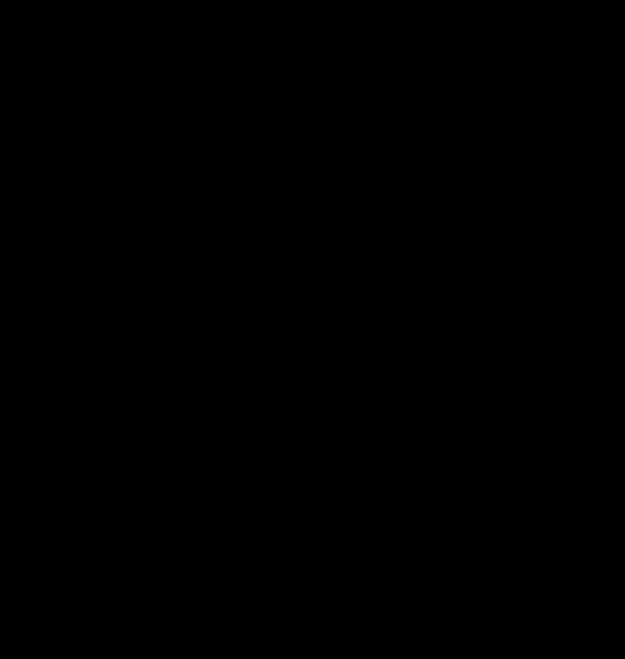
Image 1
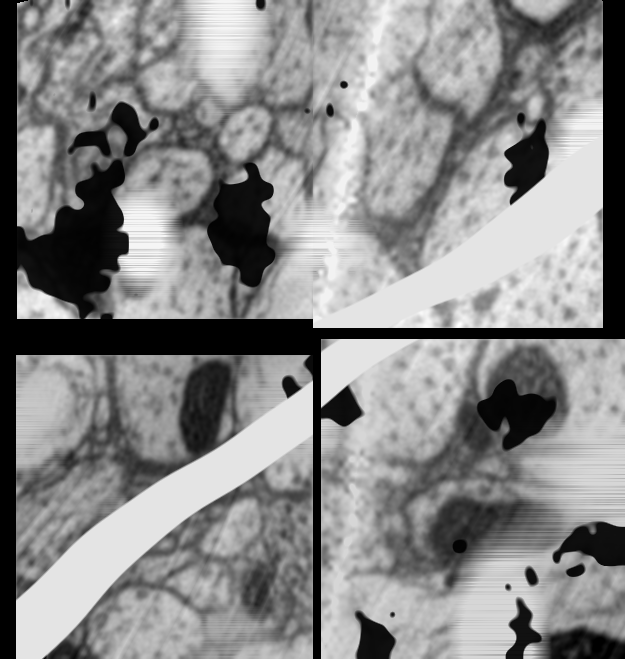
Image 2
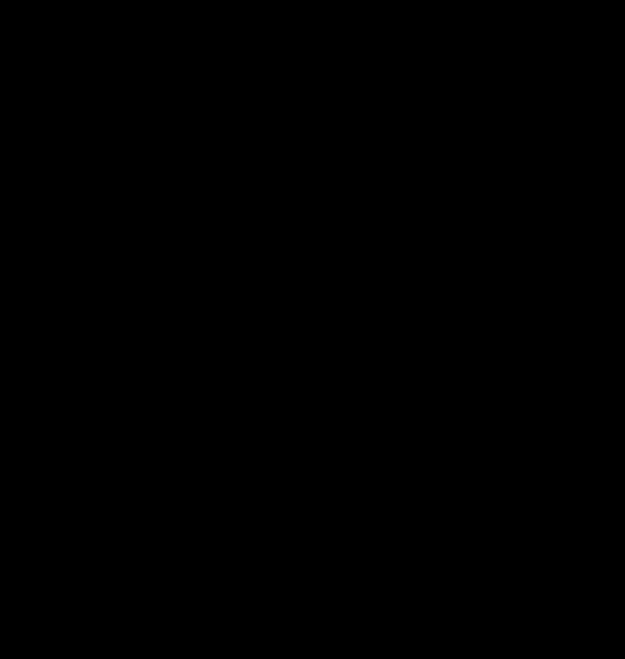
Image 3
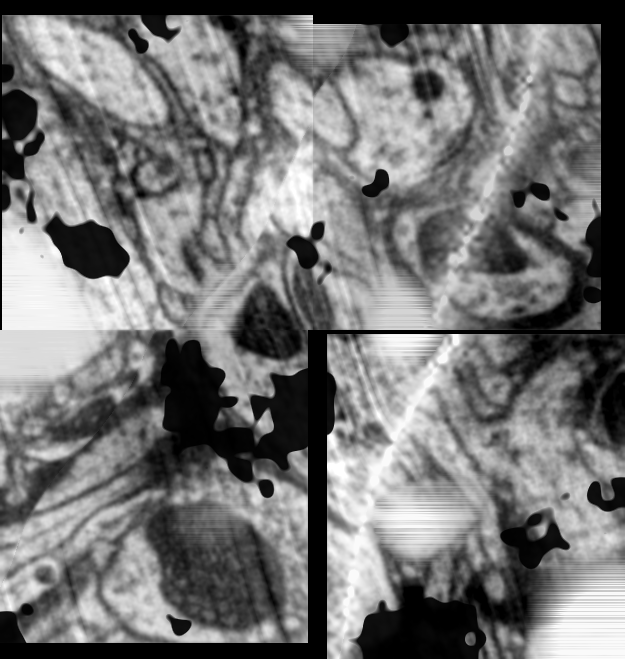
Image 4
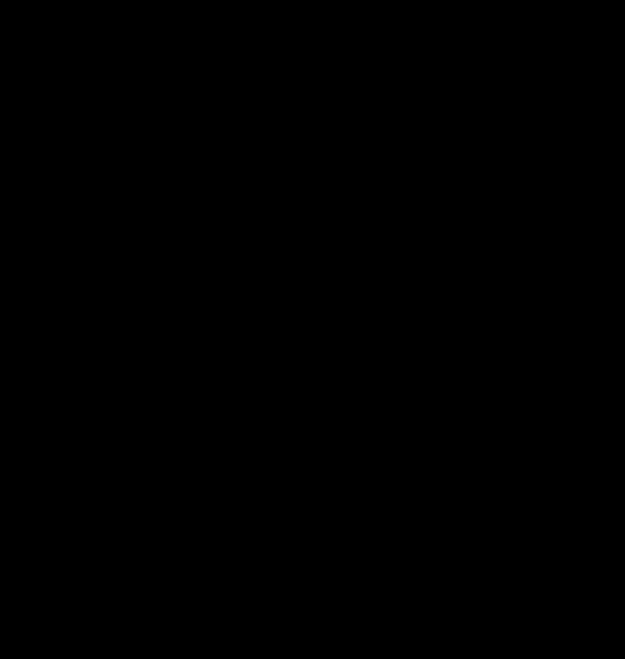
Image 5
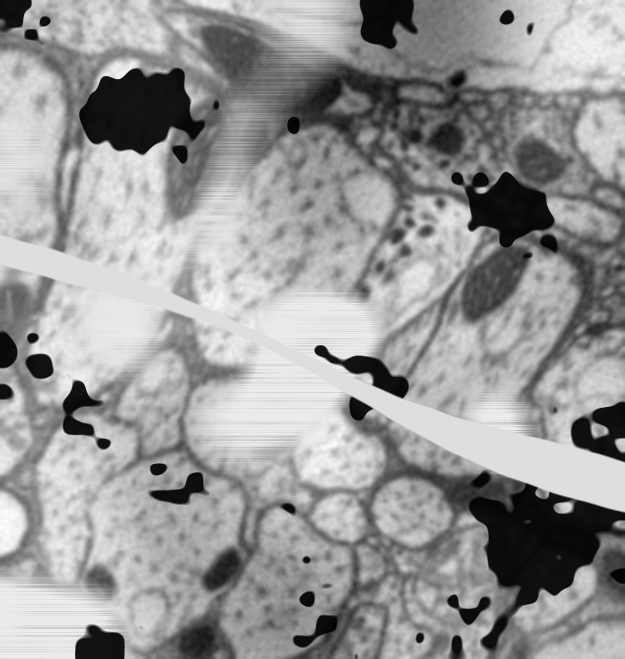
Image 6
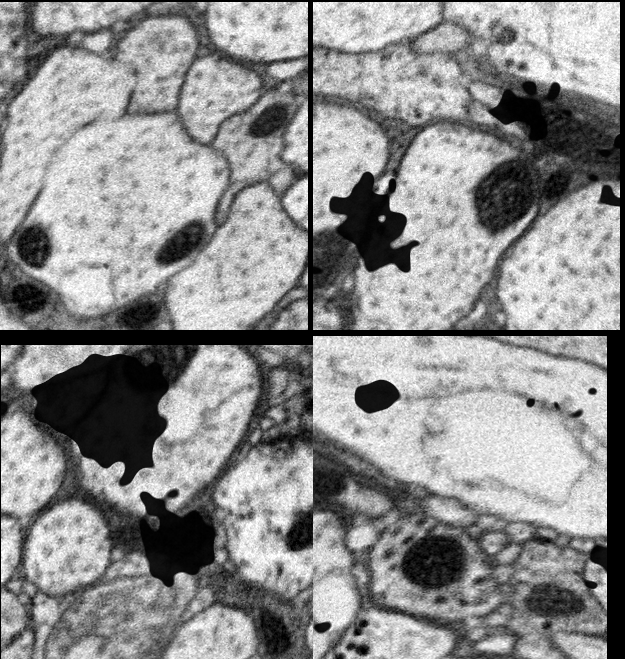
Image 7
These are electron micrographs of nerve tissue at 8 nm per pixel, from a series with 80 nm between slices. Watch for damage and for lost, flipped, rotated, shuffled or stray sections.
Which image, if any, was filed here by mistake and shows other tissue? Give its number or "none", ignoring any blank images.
4

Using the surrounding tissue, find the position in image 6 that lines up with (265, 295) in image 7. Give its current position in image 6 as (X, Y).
(319, 606)

